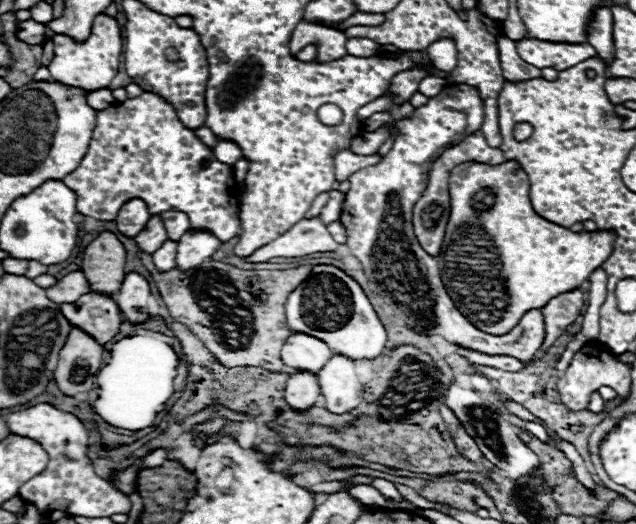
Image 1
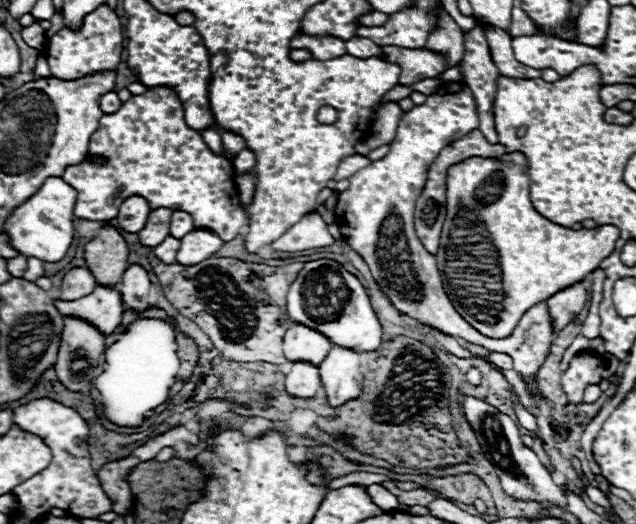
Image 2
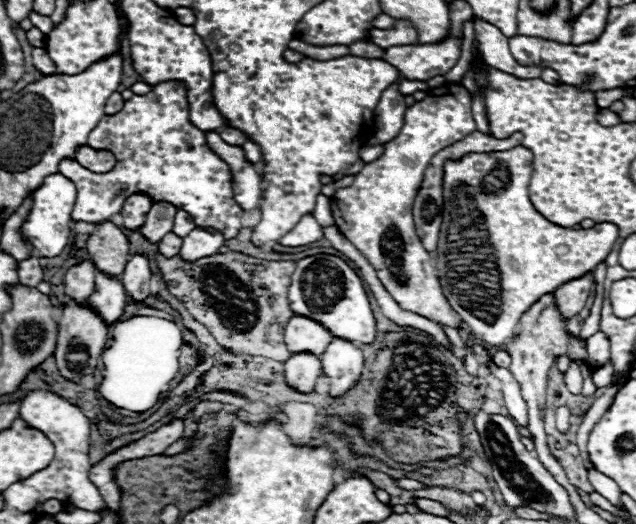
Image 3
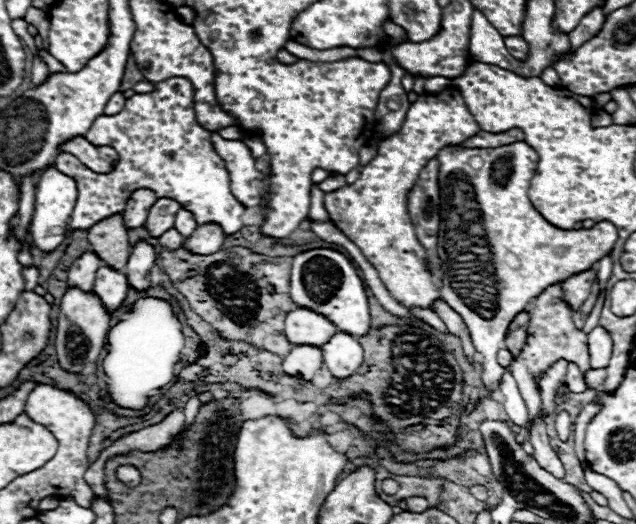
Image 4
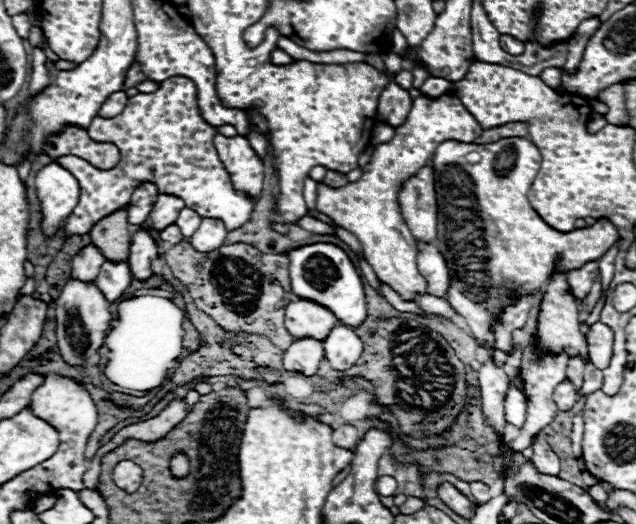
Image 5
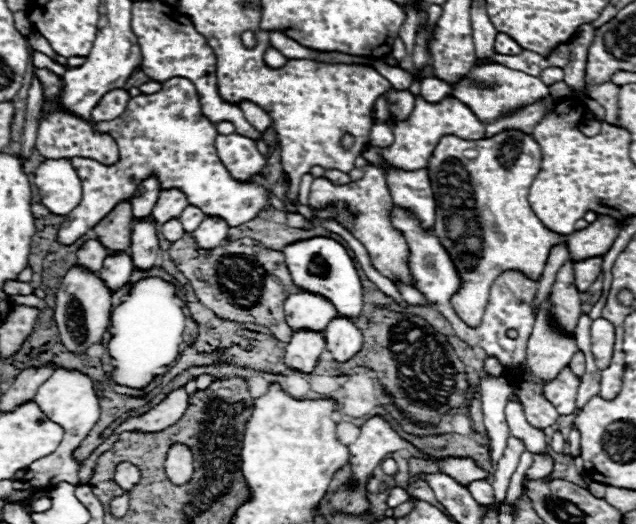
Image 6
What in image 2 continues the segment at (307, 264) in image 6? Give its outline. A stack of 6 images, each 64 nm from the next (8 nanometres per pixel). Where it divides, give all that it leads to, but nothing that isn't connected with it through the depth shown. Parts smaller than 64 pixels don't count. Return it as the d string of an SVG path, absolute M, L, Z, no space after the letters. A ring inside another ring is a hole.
M320 258L304 262L304 268L298 272L298 278L288 290L288 314L292 322L312 326L334 344L344 348L368 352L376 350L382 342L382 326L370 306L370 298L364 286L336 260Z

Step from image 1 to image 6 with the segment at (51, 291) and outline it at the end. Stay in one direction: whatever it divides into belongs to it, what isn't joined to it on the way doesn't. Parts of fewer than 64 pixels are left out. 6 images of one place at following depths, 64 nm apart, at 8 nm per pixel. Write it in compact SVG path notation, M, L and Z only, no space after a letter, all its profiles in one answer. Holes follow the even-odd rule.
M90 238L78 250L78 264L84 268L90 268L92 272L98 272L102 268L102 262L106 256L108 256L108 252L104 250L102 242L98 238Z

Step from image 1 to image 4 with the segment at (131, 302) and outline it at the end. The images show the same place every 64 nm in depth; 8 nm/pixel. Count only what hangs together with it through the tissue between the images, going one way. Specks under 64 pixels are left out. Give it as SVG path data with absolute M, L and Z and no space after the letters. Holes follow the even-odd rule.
M140 240L132 246L128 264L126 264L126 276L128 284L136 290L146 290L150 286L150 270L156 260L156 250L148 242Z

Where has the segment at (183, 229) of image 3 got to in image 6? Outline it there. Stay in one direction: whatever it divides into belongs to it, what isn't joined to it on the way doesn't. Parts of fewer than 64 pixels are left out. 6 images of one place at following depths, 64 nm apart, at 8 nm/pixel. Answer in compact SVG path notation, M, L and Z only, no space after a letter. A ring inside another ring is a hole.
M188 204L184 208L184 212L180 214L180 222L182 222L182 226L184 226L186 232L194 232L204 218L206 218L206 214L202 210L198 210L196 206L192 206L192 204Z

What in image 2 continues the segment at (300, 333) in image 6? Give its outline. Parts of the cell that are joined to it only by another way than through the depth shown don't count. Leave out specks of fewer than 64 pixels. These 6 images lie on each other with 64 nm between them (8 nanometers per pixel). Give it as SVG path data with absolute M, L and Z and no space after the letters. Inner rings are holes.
M294 362L290 372L286 374L286 390L298 398L312 398L320 388L318 366L310 362Z

